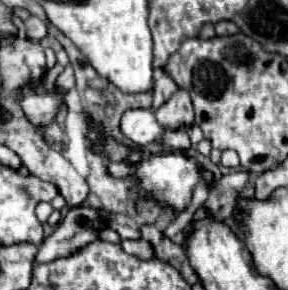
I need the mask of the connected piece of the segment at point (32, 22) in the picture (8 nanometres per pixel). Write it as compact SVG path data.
M30 16L26 20L26 34L32 40L42 40L46 36L46 22L40 20L38 16Z

